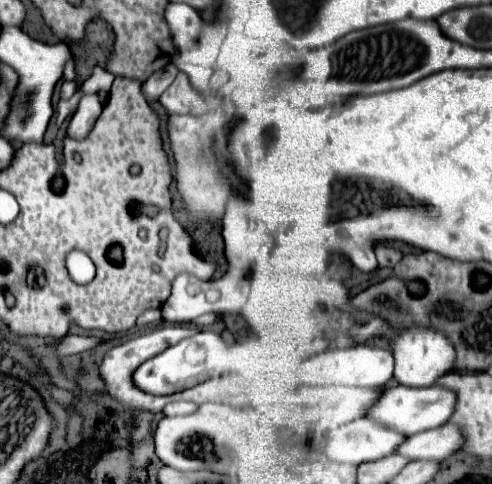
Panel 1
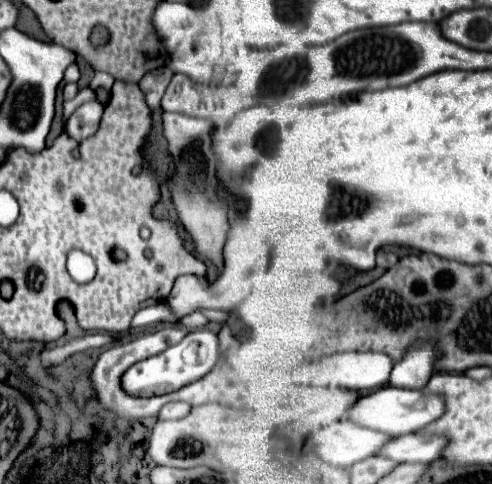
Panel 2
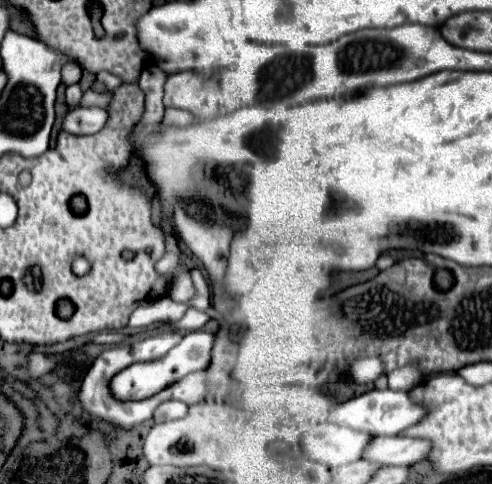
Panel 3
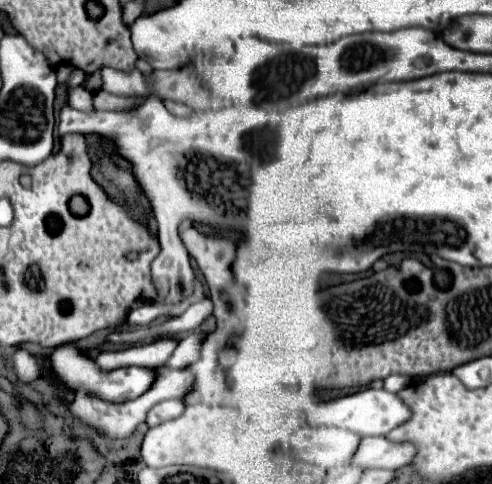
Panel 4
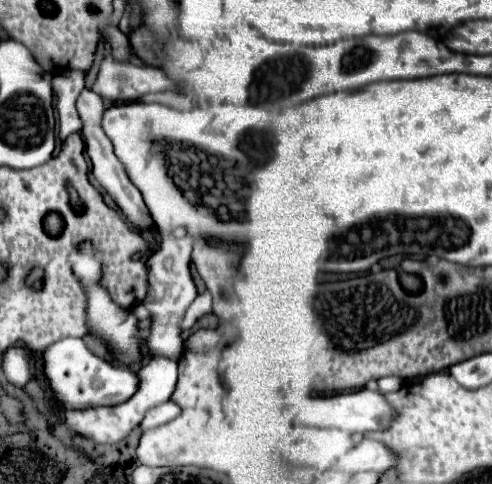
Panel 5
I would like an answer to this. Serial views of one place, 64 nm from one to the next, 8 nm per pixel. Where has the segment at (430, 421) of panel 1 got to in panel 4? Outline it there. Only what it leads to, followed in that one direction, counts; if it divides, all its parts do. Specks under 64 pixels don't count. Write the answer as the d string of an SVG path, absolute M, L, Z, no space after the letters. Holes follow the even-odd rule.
M368 388L368 390L322 404L318 410L310 414L310 424L332 424L338 428L348 428L360 436L386 436L388 432L408 422L410 418L412 418L412 412L398 394L392 394L388 390Z

